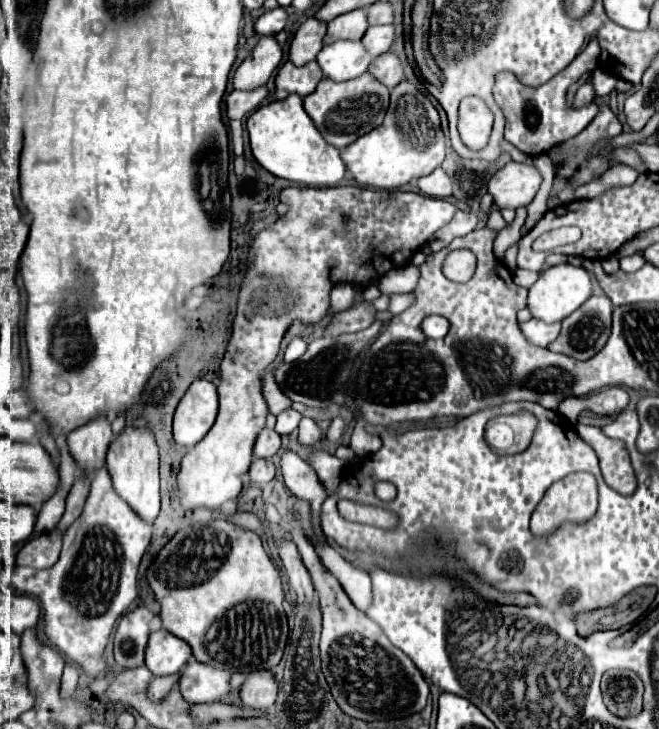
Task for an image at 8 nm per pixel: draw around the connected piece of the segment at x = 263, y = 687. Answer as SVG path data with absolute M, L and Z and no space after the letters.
M265 669L253 671L249 673L247 681L241 687L243 707L267 711L275 703L277 691L279 691L279 683L275 681L271 671L265 671Z

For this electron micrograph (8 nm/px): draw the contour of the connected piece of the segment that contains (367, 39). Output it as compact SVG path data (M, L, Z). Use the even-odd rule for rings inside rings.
M373 25L373 27L369 27L365 31L361 43L371 57L383 55L385 51L389 51L389 47L393 43L393 25Z

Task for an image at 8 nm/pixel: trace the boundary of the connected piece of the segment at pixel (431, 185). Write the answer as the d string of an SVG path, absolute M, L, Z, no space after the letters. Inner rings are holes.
M439 167L435 169L433 173L421 177L417 181L417 187L419 187L419 193L423 195L431 195L431 197L449 197L451 195L451 181L449 181L449 175Z

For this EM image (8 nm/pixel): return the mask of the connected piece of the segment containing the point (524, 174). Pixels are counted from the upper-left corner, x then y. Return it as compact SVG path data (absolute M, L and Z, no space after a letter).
M507 163L489 181L489 195L499 209L527 207L539 191L541 175L533 165Z

